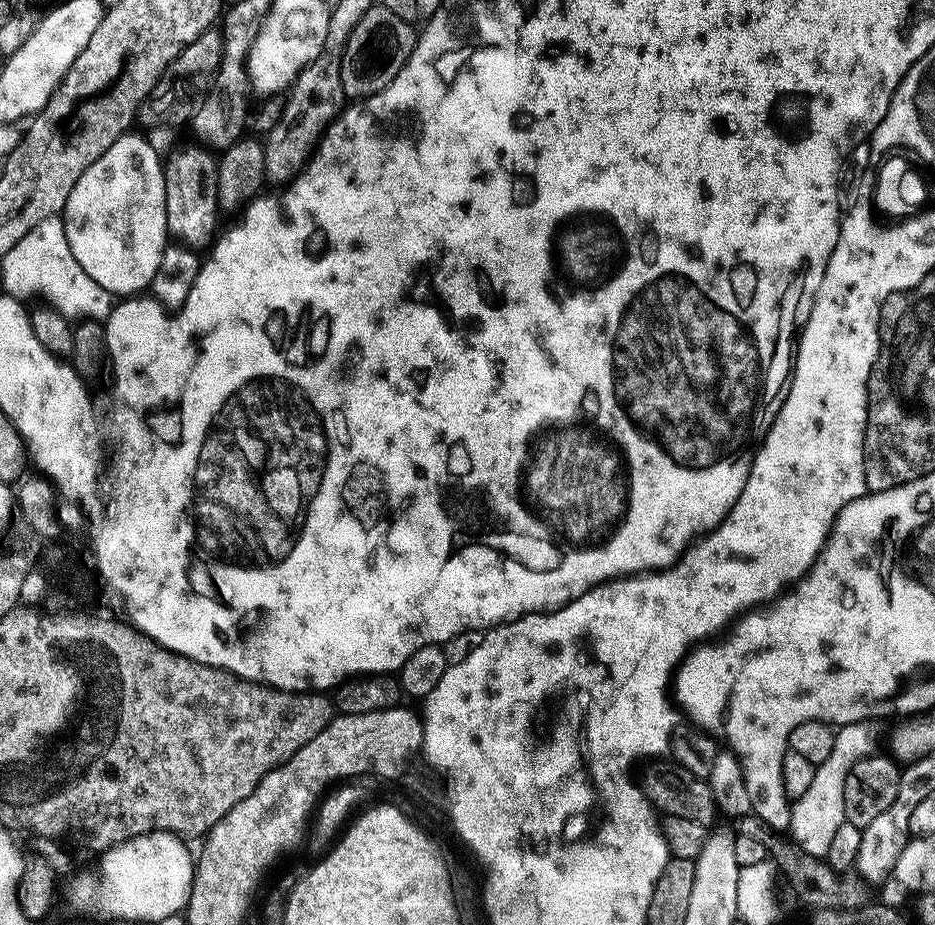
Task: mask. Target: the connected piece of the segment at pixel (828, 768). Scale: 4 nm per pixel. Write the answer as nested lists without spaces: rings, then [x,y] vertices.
[[[868,722],[858,724],[841,723],[836,728],[834,746],[826,762],[816,765],[814,778],[810,787],[802,793],[802,798],[791,801],[792,822],[790,833],[803,855],[817,858],[827,857],[830,842],[838,831],[838,826],[846,823],[844,818],[844,791],[846,790],[846,774],[850,774],[850,766],[862,758],[873,755],[876,748],[876,732]]]

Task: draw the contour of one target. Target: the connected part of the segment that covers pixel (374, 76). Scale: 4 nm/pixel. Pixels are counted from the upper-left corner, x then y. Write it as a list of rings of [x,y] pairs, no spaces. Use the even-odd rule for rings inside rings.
[[[374,6],[358,22],[344,47],[342,58],[342,90],[348,98],[367,98],[386,90],[406,66],[416,45],[417,29],[402,22],[382,6]],[[356,96],[356,97],[352,97]]]

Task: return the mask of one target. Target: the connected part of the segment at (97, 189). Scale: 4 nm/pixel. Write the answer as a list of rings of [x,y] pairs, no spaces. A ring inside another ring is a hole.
[[[129,130],[106,150],[94,166],[78,178],[78,186],[70,192],[70,198],[62,213],[64,229],[66,230],[66,242],[70,242],[70,250],[106,291],[112,293],[116,298],[128,298],[151,285],[154,274],[162,262],[162,254],[170,243],[170,233],[166,222],[166,182],[164,181],[164,166],[162,157],[154,152],[148,141],[147,135],[136,133],[136,130]]]

